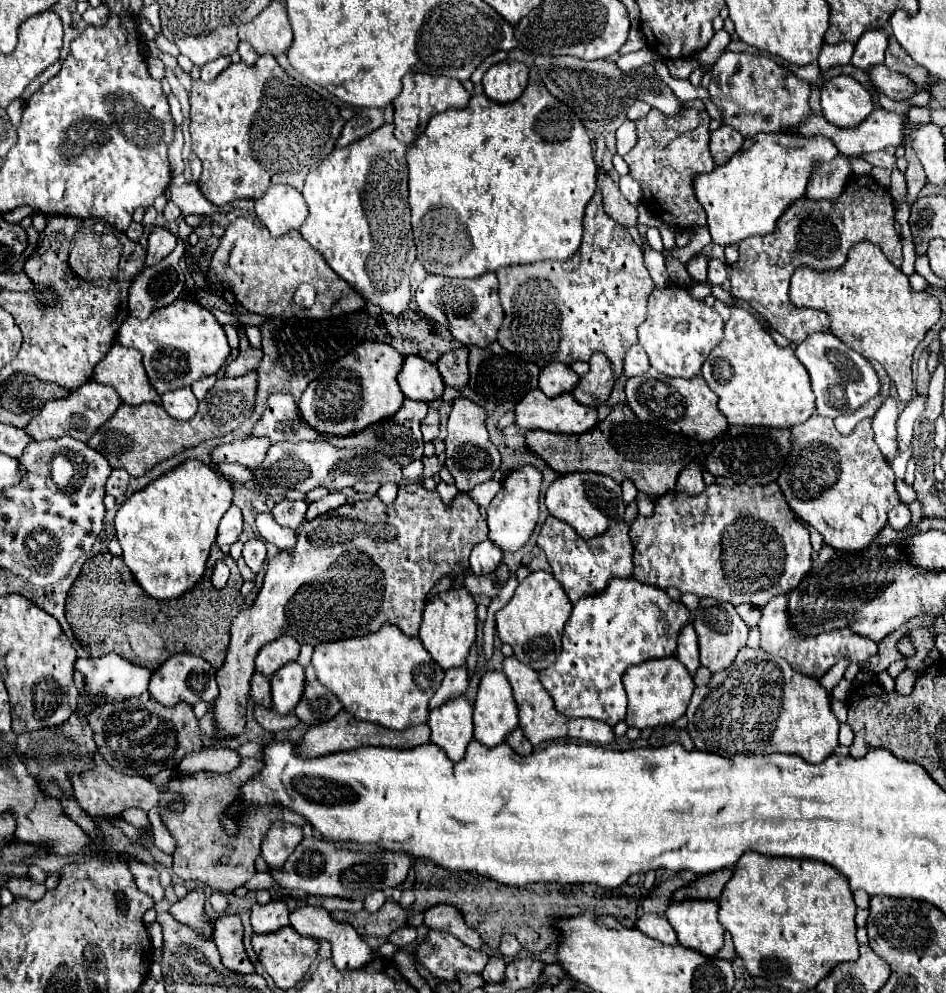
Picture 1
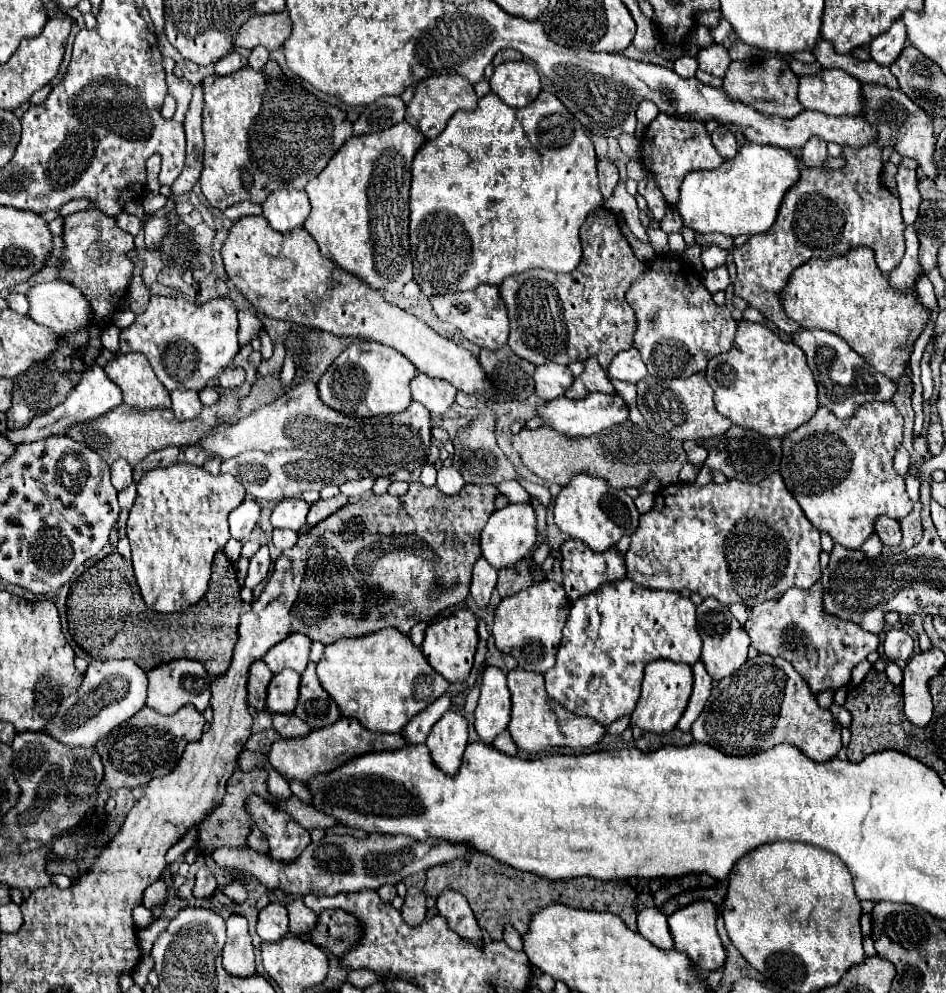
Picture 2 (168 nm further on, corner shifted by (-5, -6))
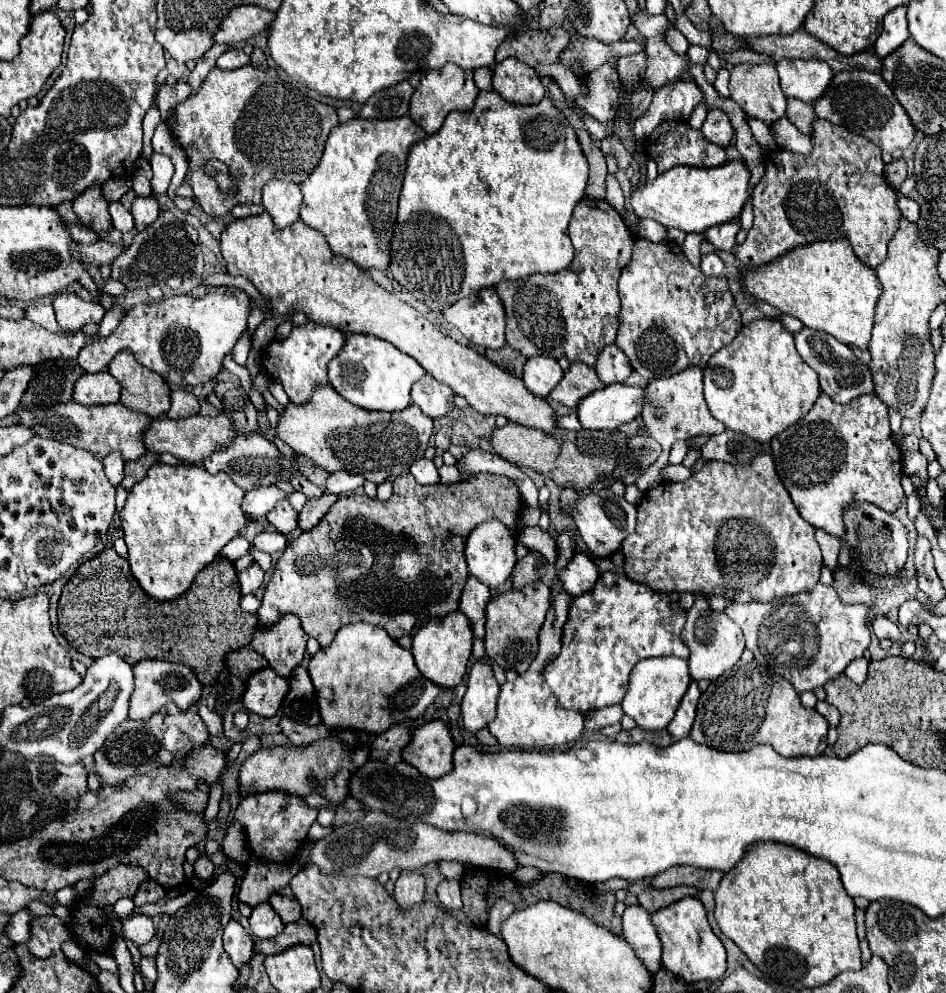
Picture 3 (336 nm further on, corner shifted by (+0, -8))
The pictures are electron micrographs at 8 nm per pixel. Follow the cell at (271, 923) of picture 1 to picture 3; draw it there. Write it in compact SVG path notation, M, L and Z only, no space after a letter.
M262 902L262 904L254 906L248 922L250 922L250 928L252 928L256 938L274 938L284 928L280 916L276 914L276 910L268 902Z

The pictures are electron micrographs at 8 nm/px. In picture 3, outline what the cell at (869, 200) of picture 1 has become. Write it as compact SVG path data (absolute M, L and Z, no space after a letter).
M828 120L814 122L812 144L814 150L810 156L802 156L790 150L776 150L766 154L766 172L754 186L752 196L754 226L750 228L746 242L736 246L734 252L738 260L738 272L742 272L738 274L738 280L746 272L768 266L798 246L806 246L812 242L834 242L838 238L848 238L856 256L872 270L876 270L886 260L888 244L898 230L902 214L896 206L896 190L890 188L884 180L882 150L870 140L848 132L844 126L838 128Z

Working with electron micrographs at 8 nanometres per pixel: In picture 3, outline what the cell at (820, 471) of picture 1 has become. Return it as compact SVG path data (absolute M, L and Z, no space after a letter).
M820 394L814 408L802 418L802 422L774 436L770 448L772 448L776 472L784 482L800 516L806 522L810 522L814 528L822 528L824 532L840 540L846 536L844 508L848 504L870 502L882 508L884 512L894 514L904 498L904 490L900 486L902 454L892 440L892 428L890 428L886 404L876 394L860 396L850 404L834 404L828 396Z

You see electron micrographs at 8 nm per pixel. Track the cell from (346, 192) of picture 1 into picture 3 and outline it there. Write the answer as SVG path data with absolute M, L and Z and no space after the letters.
M408 116L394 120L352 118L346 124L338 124L326 142L318 168L302 184L304 204L300 208L300 220L306 226L322 232L326 242L330 244L330 250L336 256L352 260L362 270L376 268L384 274L390 274L390 244L396 226L398 198L406 172L406 158L410 148L422 138L426 138L426 132L422 132L420 126L408 120Z

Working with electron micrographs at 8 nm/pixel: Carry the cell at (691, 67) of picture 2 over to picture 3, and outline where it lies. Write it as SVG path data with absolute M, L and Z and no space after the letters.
M690 46L688 48L688 62L692 64L692 66L696 66L696 64L700 64L700 66L706 66L708 62L708 50L706 48L698 48L698 46Z

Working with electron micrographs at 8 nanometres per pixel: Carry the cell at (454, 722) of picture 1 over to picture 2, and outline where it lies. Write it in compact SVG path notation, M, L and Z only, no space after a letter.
M445 712L427 736L427 748L439 770L455 776L461 766L461 756L467 746L467 720L459 712Z

